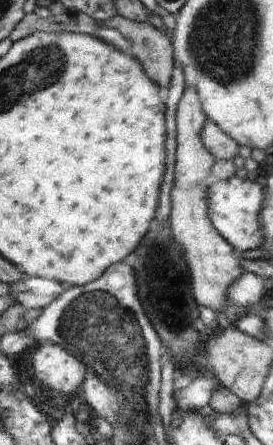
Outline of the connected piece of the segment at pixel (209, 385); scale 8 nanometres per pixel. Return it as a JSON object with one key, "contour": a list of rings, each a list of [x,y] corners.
{"contour":[[[208,375],[193,379],[189,385],[173,393],[177,409],[184,414],[199,412],[209,404],[212,393],[219,385],[216,377]]]}

